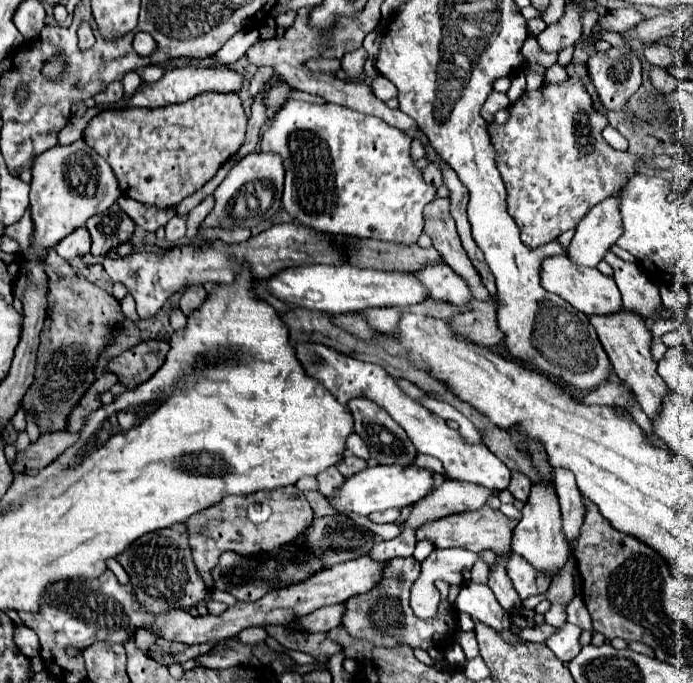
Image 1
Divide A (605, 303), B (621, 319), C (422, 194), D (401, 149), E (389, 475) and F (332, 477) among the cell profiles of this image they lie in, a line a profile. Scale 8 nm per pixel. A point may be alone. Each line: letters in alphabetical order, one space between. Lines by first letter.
A
B
C D
E
F

